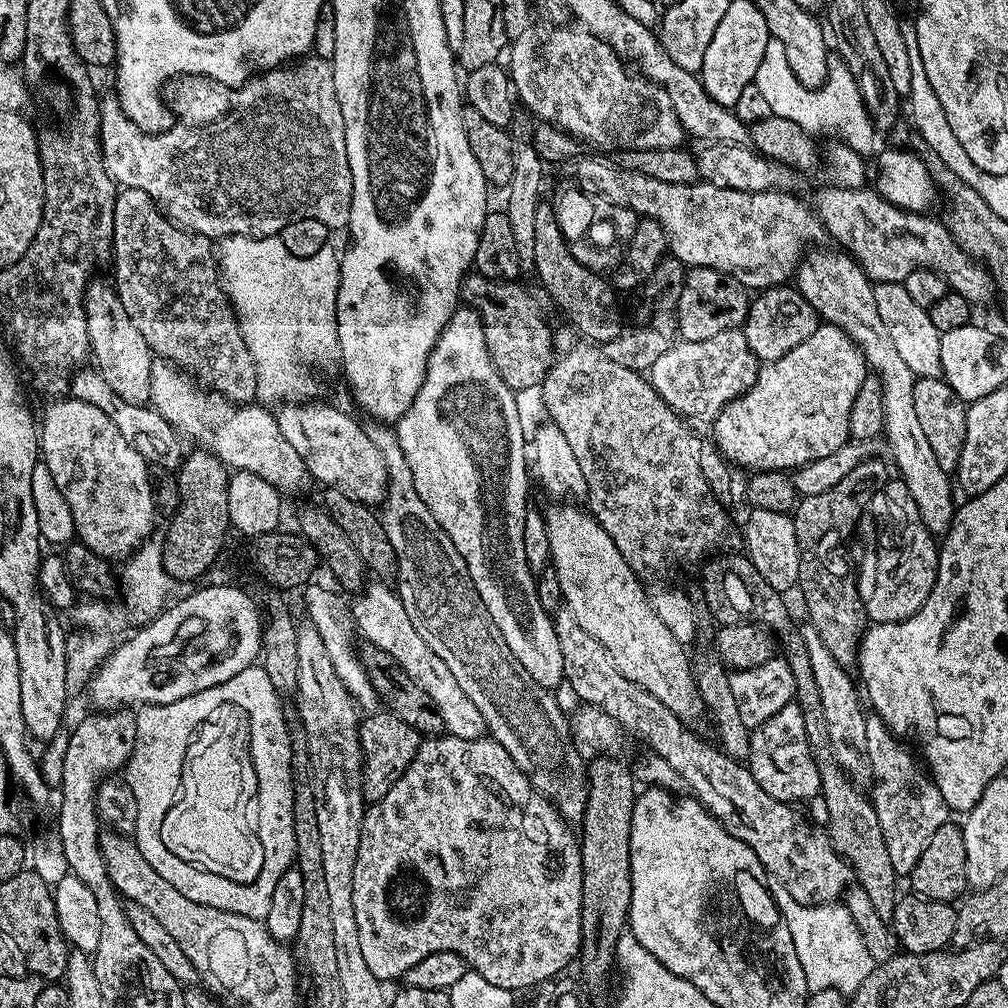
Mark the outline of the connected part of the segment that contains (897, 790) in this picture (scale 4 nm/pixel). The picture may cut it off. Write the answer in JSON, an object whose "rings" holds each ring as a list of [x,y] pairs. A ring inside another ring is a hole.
{"rings":[[[878,715],[868,716],[866,722],[866,750],[872,767],[870,799],[878,814],[878,826],[882,826],[882,838],[886,838],[886,854],[890,854],[890,866],[894,866],[897,877],[911,877],[918,858],[938,826],[949,823],[950,809],[942,798],[925,765],[907,748],[901,737],[894,735],[886,722]]]}

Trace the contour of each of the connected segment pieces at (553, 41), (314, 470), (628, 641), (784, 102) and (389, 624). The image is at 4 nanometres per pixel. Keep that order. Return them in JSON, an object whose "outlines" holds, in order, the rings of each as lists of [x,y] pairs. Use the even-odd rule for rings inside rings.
{"outlines":[[[[536,22],[521,37],[511,41],[510,79],[519,103],[521,100],[525,104],[521,105],[537,121],[568,132],[585,145],[593,144],[596,150],[616,148],[620,152],[633,152],[681,147],[686,133],[682,122],[678,122],[678,114],[674,114],[674,106],[670,106],[670,94],[639,74],[631,76],[624,69],[625,61],[605,40],[583,26],[575,27],[567,28],[564,22]]],[[[288,402],[277,409],[278,424],[282,434],[286,437],[286,442],[290,442],[290,446],[294,446],[294,450],[298,450],[298,455],[302,457],[302,462],[306,462],[306,470],[313,481],[321,480],[321,485],[342,490],[342,494],[346,494],[360,504],[383,505],[384,498],[388,494],[388,467],[378,446],[374,446],[374,442],[370,442],[367,427],[348,413],[320,403]]],[[[572,502],[553,504],[556,505],[546,512],[550,565],[557,571],[563,603],[578,626],[602,642],[625,678],[654,694],[679,720],[693,722],[700,715],[703,717],[706,711],[693,676],[693,661],[689,653],[684,653],[681,637],[670,634],[666,622],[652,609],[649,593],[644,593],[640,585],[641,577],[622,558],[618,546],[614,546],[614,538],[597,527],[596,568],[580,568],[588,556],[589,513],[583,507],[575,508]]],[[[769,39],[766,42],[766,54],[762,54],[762,62],[758,65],[758,74],[754,81],[754,92],[764,99],[769,113],[778,118],[790,118],[790,122],[798,122],[802,130],[809,134],[826,132],[839,143],[850,146],[858,155],[872,158],[877,155],[876,135],[878,129],[868,116],[862,94],[856,85],[854,74],[844,65],[844,61],[836,58],[829,63],[828,78],[821,88],[807,88],[794,76],[790,65],[786,62],[785,47],[779,40]]],[[[376,582],[380,584],[365,583],[362,591],[355,597],[356,600],[350,604],[350,615],[357,633],[360,632],[365,637],[367,643],[374,645],[378,650],[386,650],[426,694],[430,694],[432,701],[438,705],[438,714],[442,714],[444,723],[444,732],[449,736],[466,738],[467,740],[477,740],[485,735],[484,715],[478,711],[478,706],[466,698],[466,690],[458,686],[458,678],[450,674],[450,666],[422,642],[422,634],[414,630],[414,622],[410,622],[410,614],[406,614],[406,606],[402,606],[399,595],[387,588],[387,583]]]]}

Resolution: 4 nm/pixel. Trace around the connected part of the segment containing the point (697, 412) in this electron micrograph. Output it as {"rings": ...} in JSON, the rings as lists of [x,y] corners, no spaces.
{"rings":[[[731,328],[700,342],[678,340],[649,368],[653,389],[681,417],[711,422],[734,397],[756,384],[761,365],[746,340],[743,329]]]}

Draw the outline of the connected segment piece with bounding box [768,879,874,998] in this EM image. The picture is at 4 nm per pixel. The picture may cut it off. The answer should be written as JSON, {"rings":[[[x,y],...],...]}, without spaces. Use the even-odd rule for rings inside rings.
{"rings":[[[769,879],[768,888],[772,891],[774,902],[779,902],[787,913],[786,926],[790,930],[790,938],[794,938],[794,950],[798,950],[798,962],[802,962],[802,974],[806,974],[809,993],[833,988],[851,998],[858,986],[866,982],[874,962],[847,908],[840,902],[800,904],[794,898],[790,898],[790,894],[786,894],[786,890],[774,879]]]}

